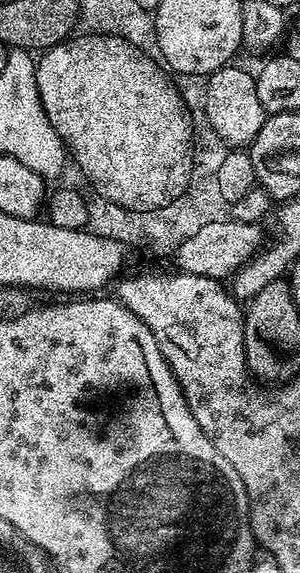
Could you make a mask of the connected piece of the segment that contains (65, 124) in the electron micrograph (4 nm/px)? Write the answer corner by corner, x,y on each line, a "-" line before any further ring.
78,33
63,43
57,43
55,47
50,47
41,52
36,63
36,85
40,93
40,101
44,105
44,113
48,121
52,121
52,129
62,139
62,144
67,152
78,162
78,167
90,178
90,183
95,187
94,191
99,196
106,198
116,205
123,206
124,209
148,211
160,209
172,201
179,199
186,191
186,186
190,184
190,174
196,162
194,156
194,131
195,124
190,122
190,114
180,97
175,80
164,70
163,64
155,56
145,55
138,47
134,47
126,39
121,39
115,35
95,35
93,33

